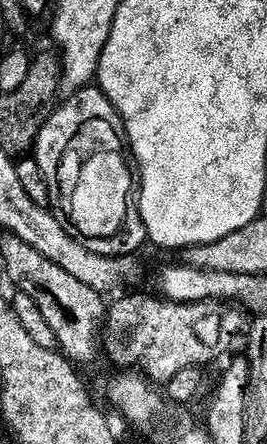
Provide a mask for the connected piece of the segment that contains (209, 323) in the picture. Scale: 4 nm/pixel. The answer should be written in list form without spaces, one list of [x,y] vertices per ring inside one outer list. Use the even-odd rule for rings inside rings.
[[[124,297],[107,310],[106,320],[107,326],[117,329],[127,327],[134,331],[130,334],[133,337],[132,348],[142,353],[139,368],[153,383],[166,383],[174,379],[178,371],[205,367],[218,360],[231,347],[232,340],[239,333],[241,336],[246,325],[245,314],[235,304],[226,301],[199,301],[183,305],[156,297]]]

